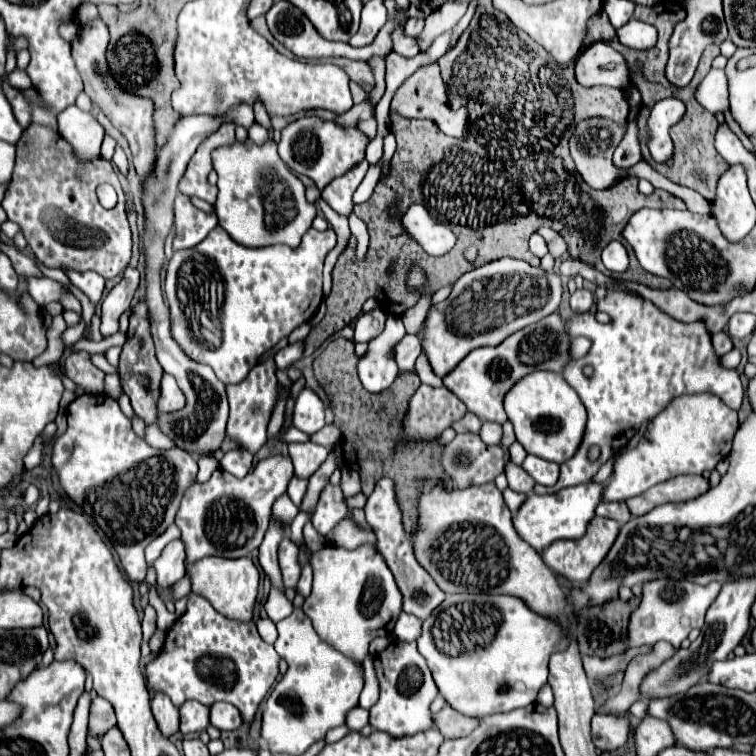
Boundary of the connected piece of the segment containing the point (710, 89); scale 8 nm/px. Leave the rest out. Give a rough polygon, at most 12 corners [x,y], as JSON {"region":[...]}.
{"region":[[711,69],[697,101],[711,113],[727,113],[727,75]]}

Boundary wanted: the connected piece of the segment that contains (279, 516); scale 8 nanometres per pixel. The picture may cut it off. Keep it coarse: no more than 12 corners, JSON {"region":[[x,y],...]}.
{"region":[[281,495],[273,503],[273,519],[287,529],[299,507],[289,495]]}

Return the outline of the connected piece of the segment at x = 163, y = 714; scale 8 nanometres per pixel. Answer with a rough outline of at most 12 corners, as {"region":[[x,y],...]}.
{"region":[[155,693],[151,711],[163,737],[179,731],[179,709]]}

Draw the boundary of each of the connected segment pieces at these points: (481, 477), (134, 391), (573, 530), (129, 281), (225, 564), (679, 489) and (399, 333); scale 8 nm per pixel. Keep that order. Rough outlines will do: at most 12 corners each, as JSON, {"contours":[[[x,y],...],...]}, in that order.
{"contours":[[[475,433],[445,445],[441,463],[461,489],[495,481],[503,447]],[[147,299],[129,315],[119,359],[123,391],[145,423],[157,417],[163,369]],[[589,481],[555,495],[529,493],[513,515],[539,553],[579,539],[603,499]],[[139,271],[123,279],[103,299],[101,333],[117,333],[119,317],[131,305]],[[249,557],[187,565],[191,589],[223,617],[253,619],[259,571]],[[679,475],[627,501],[631,515],[689,501],[709,489],[703,475]],[[389,315],[359,361],[359,379],[371,393],[393,385],[395,345],[405,337],[401,317]]]}

